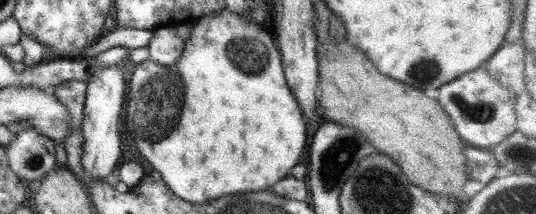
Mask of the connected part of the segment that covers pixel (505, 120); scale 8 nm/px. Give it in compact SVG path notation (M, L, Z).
M485 66L459 75L456 79L436 88L437 102L450 118L459 138L473 148L486 149L516 130L513 105L516 96L502 89L495 79L487 75Z

